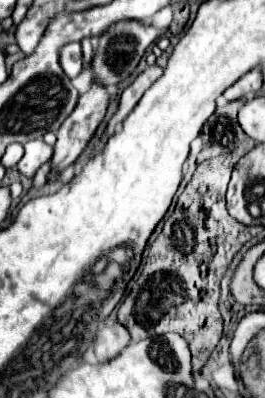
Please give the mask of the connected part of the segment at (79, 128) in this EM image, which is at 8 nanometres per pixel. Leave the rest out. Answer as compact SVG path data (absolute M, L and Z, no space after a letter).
M92 82L90 90L84 92L84 94L80 94L74 112L64 120L64 124L60 126L60 130L58 130L58 134L56 134L58 140L56 140L56 144L54 144L52 172L48 174L48 180L50 180L50 182L54 182L56 176L58 176L58 172L64 170L66 166L74 164L74 160L82 154L82 150L86 148L88 140L94 136L96 128L98 128L100 122L102 122L102 118L104 118L104 114L106 114L106 108L108 108L108 102L110 102L110 90L108 90L108 86L98 84L98 82Z

